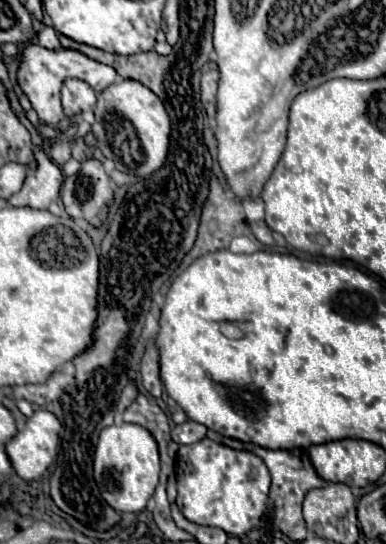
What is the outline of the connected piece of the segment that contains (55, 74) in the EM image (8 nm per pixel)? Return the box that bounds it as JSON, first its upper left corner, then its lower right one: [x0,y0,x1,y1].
[16,43,120,127]

